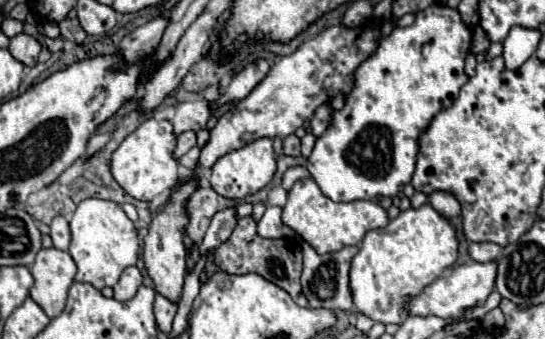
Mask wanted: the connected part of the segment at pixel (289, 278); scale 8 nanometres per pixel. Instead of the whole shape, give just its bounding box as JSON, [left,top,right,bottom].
[215,217,301,299]

